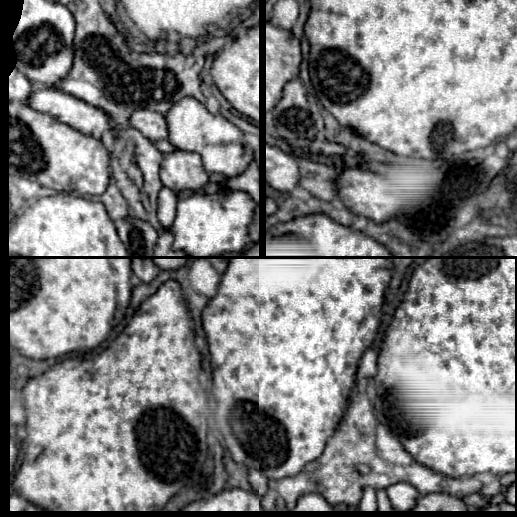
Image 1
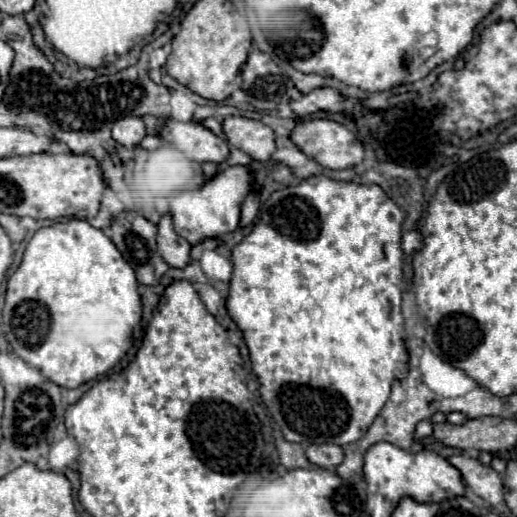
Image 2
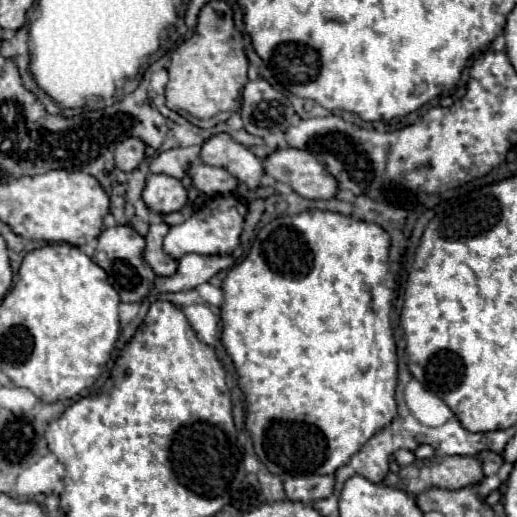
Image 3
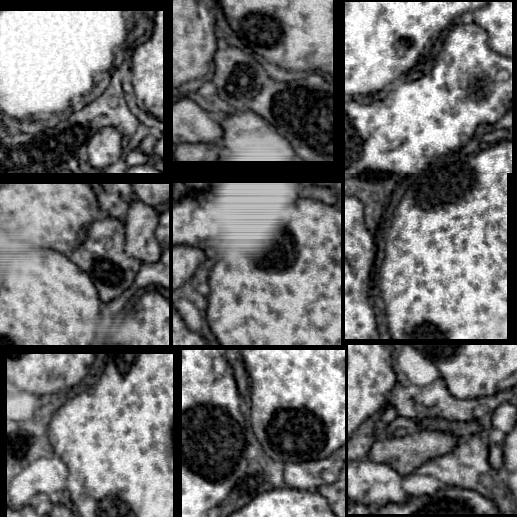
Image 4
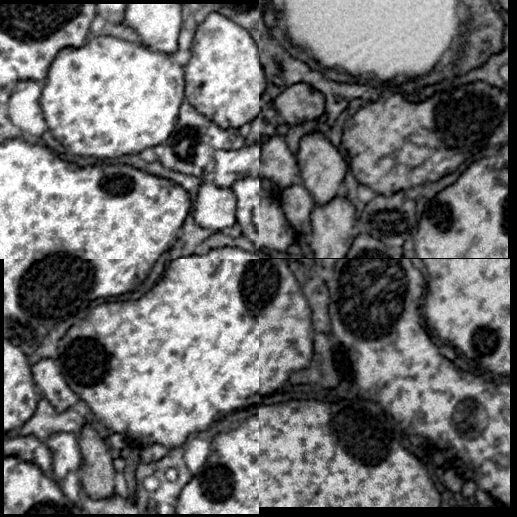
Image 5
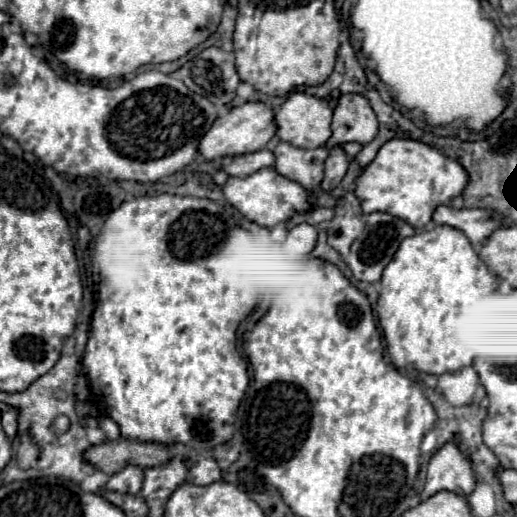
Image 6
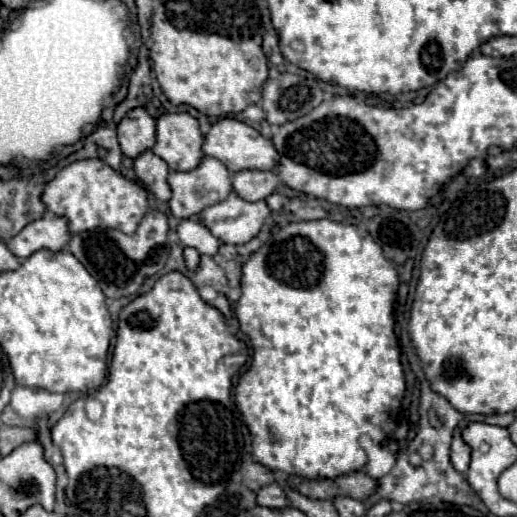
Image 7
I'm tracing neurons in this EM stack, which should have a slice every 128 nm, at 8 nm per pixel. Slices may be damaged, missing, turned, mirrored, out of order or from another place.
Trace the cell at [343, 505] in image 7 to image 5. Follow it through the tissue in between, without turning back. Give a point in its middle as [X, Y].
[63, 447]

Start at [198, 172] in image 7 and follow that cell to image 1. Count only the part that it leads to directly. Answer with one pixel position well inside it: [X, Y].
[182, 172]

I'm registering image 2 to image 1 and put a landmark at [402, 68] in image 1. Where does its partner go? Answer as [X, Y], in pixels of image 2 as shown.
[352, 12]

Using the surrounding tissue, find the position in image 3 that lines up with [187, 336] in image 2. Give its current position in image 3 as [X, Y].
[173, 363]

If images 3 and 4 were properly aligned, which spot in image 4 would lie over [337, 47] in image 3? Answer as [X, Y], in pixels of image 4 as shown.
[302, 14]

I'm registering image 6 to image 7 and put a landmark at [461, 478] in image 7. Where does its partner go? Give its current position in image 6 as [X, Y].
[23, 449]

